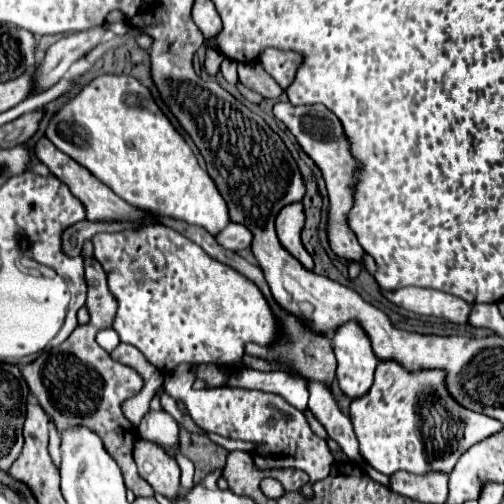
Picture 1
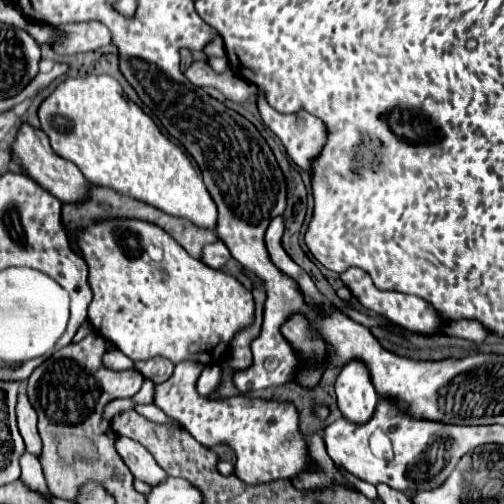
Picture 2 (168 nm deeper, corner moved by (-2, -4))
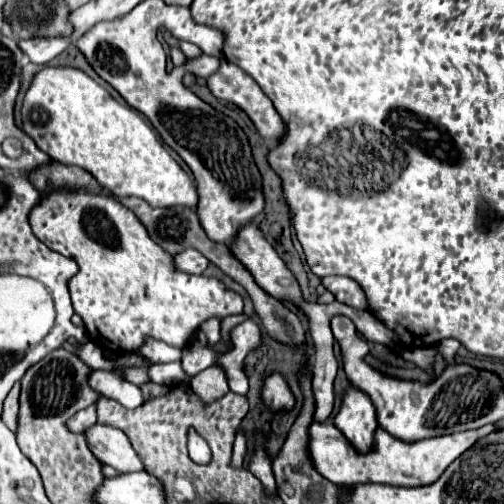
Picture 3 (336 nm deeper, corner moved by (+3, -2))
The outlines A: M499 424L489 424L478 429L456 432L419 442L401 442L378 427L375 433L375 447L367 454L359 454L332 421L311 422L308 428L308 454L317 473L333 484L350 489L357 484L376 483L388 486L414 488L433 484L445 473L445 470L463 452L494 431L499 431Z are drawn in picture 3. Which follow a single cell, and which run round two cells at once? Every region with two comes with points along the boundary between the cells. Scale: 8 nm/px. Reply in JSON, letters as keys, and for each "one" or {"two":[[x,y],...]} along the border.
{"A":"one"}

